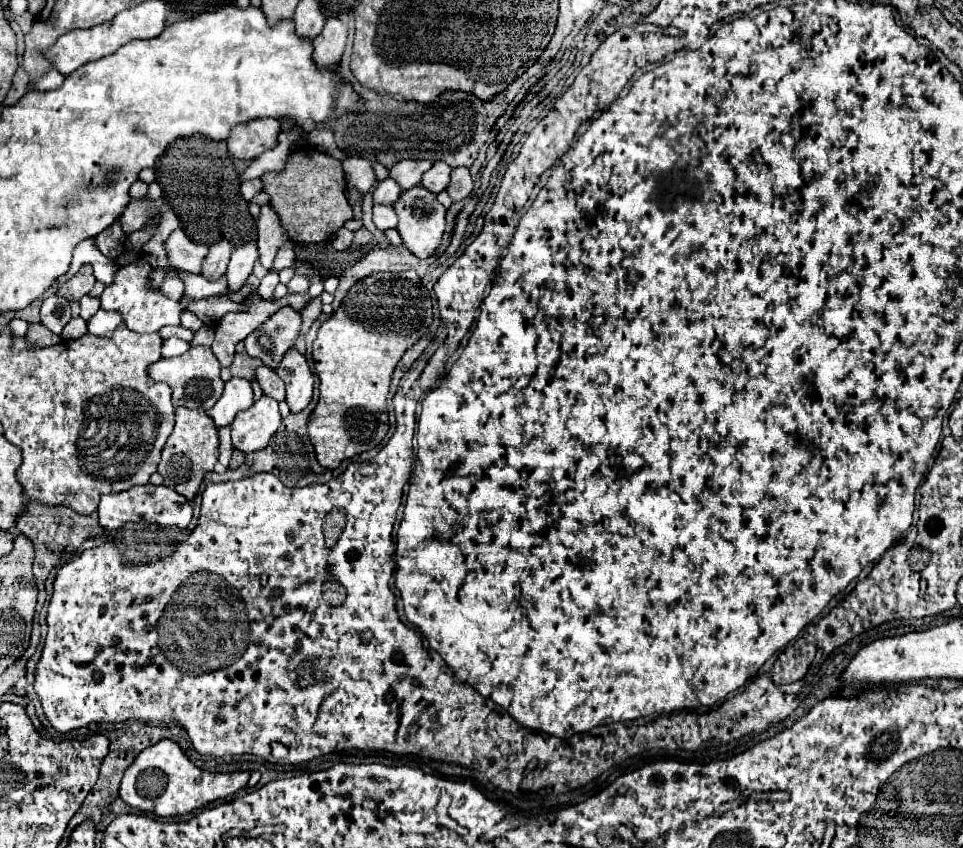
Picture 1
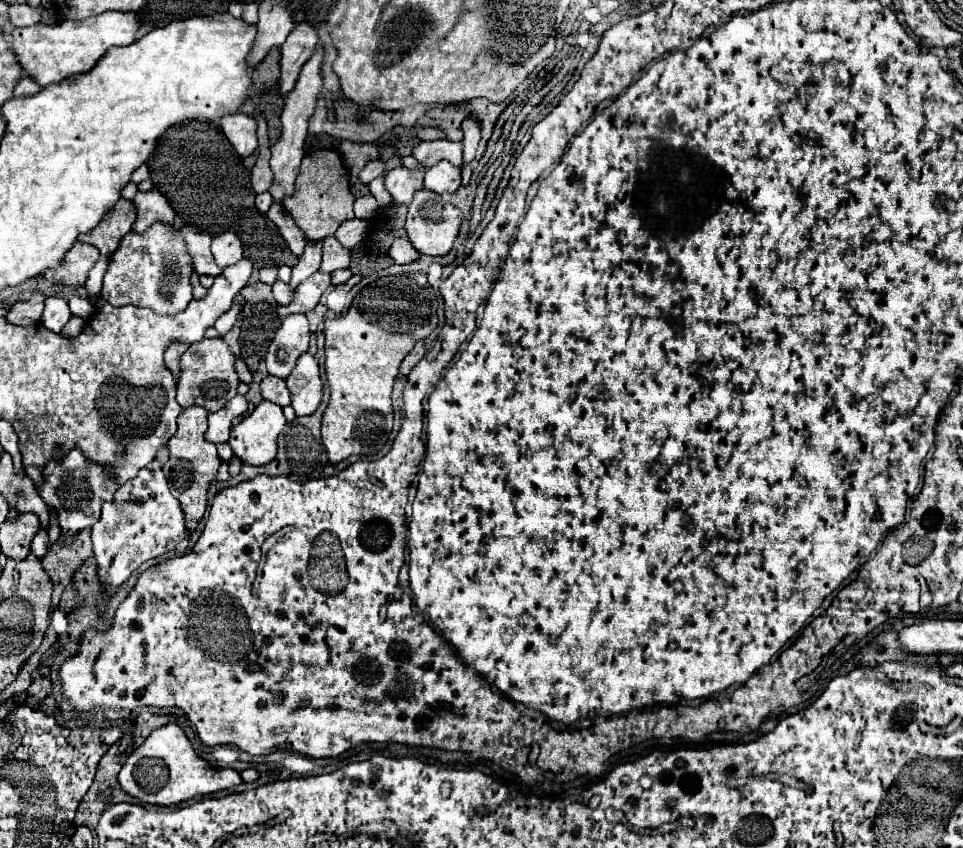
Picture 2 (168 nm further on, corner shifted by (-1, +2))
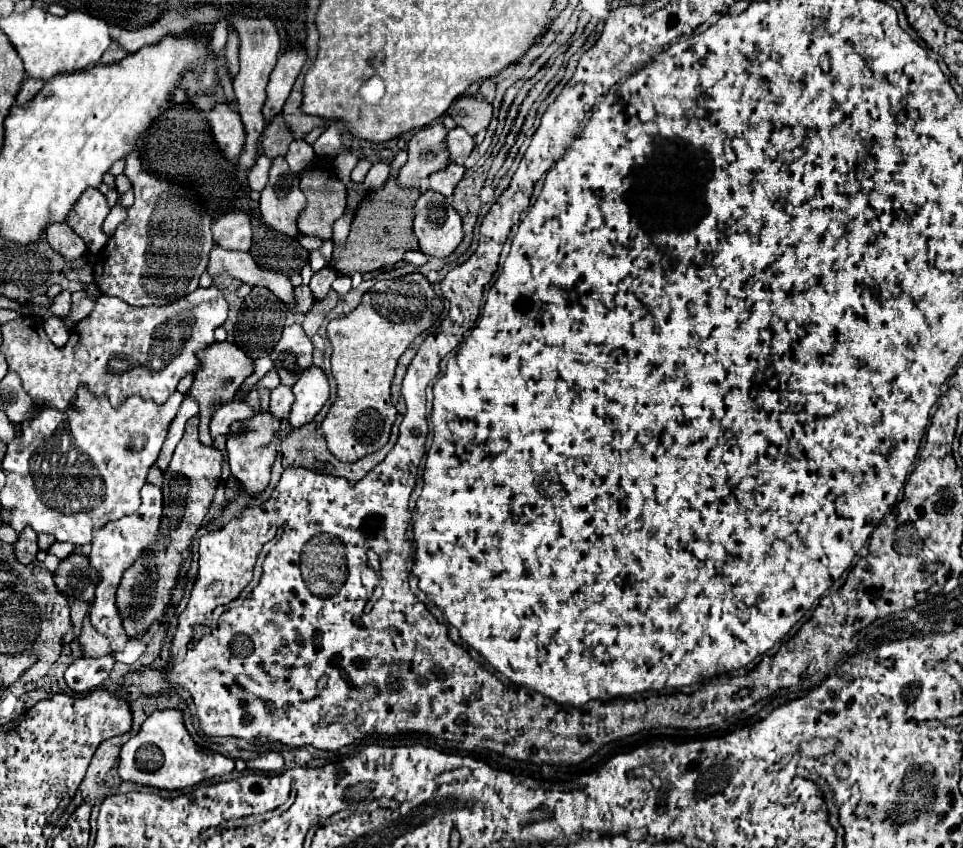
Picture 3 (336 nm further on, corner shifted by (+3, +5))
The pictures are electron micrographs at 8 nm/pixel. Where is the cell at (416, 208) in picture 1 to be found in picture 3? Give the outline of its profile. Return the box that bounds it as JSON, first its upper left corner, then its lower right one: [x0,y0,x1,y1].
[414,191,464,257]

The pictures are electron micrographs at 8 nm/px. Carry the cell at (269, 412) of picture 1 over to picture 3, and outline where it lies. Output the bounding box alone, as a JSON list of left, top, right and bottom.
[226,411,280,497]

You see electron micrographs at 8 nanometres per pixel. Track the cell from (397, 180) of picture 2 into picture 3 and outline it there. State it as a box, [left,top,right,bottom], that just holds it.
[398,123,450,187]

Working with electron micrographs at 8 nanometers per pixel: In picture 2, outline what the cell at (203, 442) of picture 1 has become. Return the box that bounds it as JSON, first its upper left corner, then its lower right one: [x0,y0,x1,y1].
[162,406,220,530]

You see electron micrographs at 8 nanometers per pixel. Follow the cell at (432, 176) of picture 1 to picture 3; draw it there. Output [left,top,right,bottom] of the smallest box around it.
[430,163,464,197]

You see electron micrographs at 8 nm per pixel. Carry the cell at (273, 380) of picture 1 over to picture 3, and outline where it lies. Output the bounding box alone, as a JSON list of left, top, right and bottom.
[270,385,294,421]

